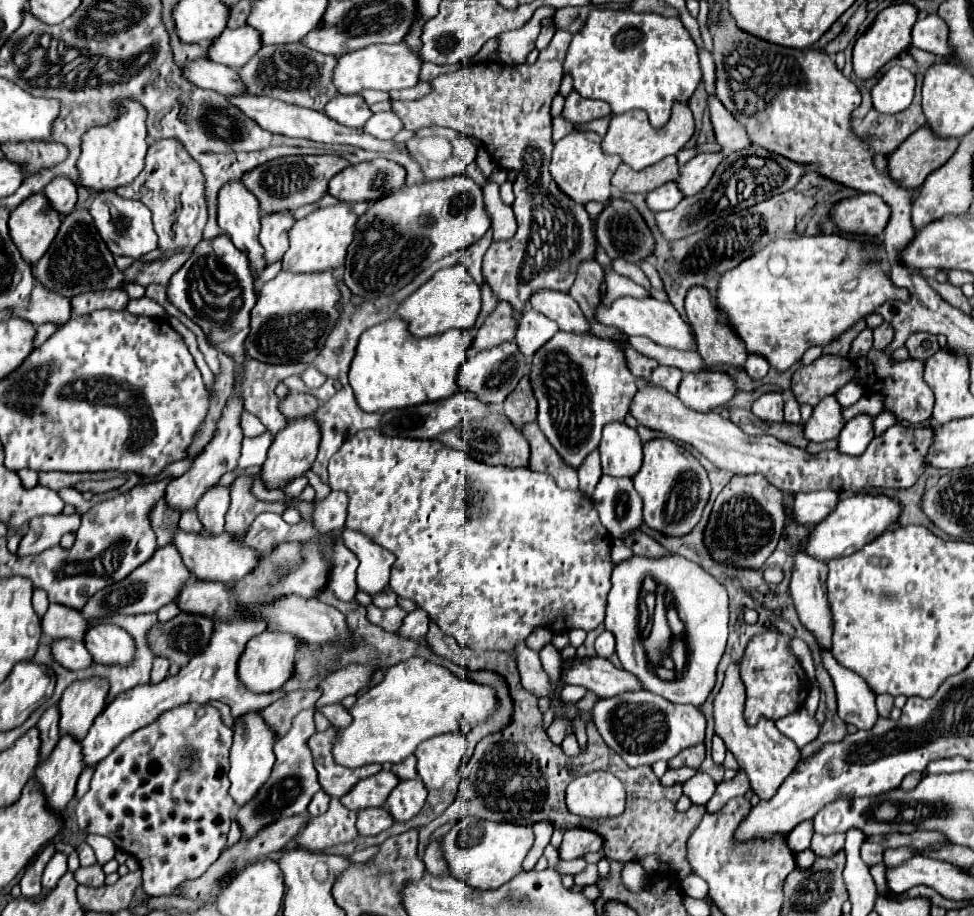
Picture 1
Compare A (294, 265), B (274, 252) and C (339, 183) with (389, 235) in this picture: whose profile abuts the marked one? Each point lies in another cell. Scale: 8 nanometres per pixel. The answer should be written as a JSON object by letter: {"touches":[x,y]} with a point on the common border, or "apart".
{"A":{"touches":[351,242]},"B":"apart","C":{"touches":[387,194]}}

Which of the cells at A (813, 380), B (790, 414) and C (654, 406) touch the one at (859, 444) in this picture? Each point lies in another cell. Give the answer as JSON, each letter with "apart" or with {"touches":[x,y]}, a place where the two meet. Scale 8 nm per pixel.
{"A":"apart","B":"apart","C":{"touches":[855,455]}}

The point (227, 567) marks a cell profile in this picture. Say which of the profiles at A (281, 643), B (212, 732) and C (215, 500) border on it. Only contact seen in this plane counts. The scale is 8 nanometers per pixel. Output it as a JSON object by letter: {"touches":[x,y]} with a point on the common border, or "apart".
{"A":"apart","B":"apart","C":{"touches":[216,536]}}

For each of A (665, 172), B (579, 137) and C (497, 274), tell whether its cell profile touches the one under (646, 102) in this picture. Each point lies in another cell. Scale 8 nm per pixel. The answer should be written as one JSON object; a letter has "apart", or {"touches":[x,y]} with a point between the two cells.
{"A":"apart","B":"apart","C":{"touches":[565,55]}}

